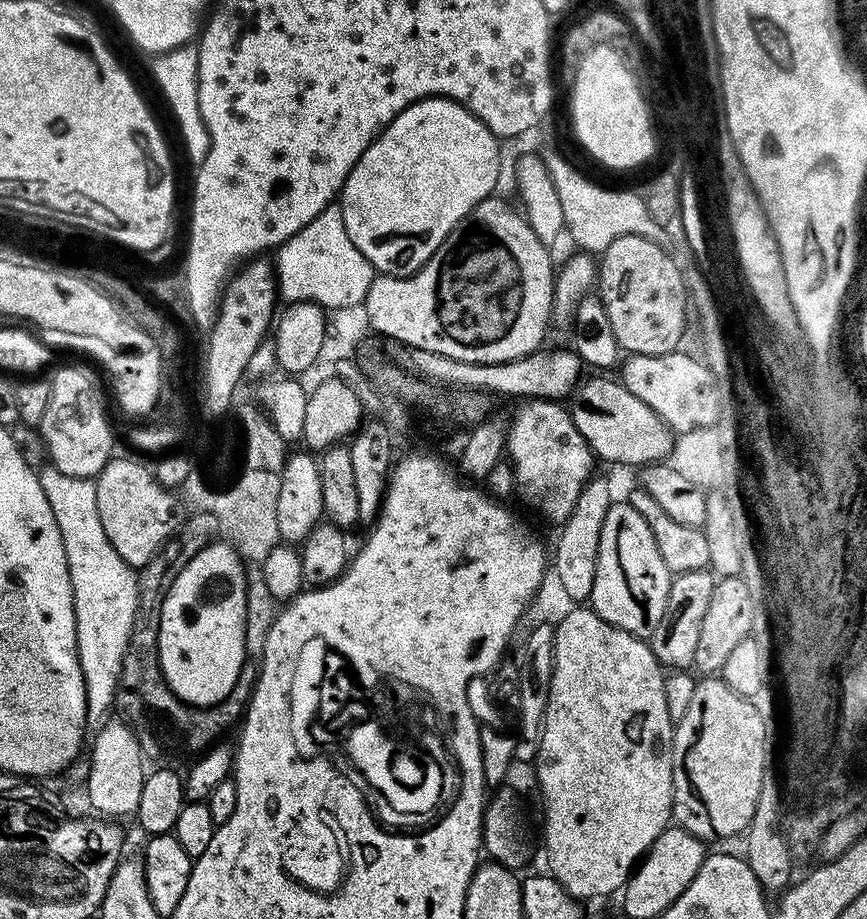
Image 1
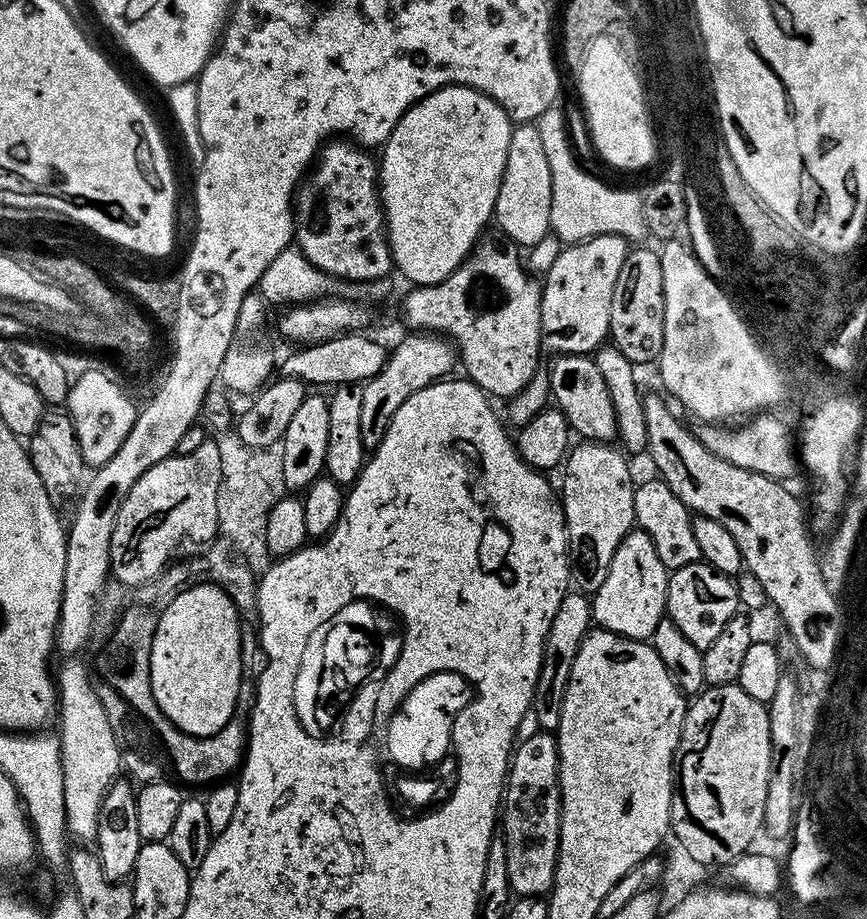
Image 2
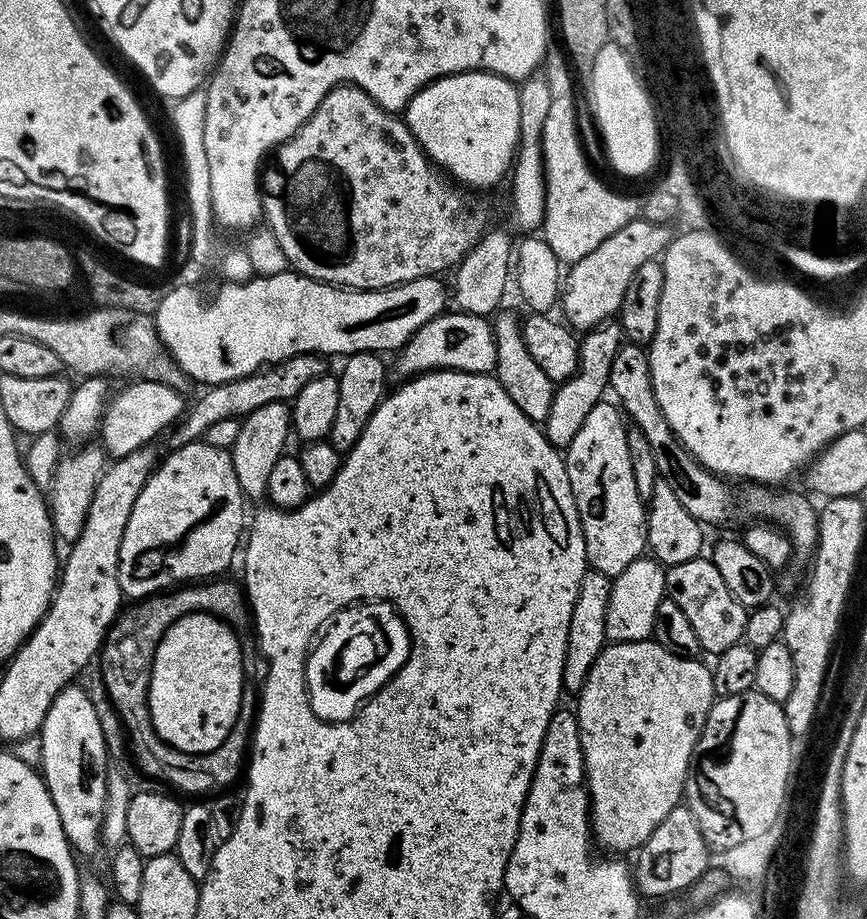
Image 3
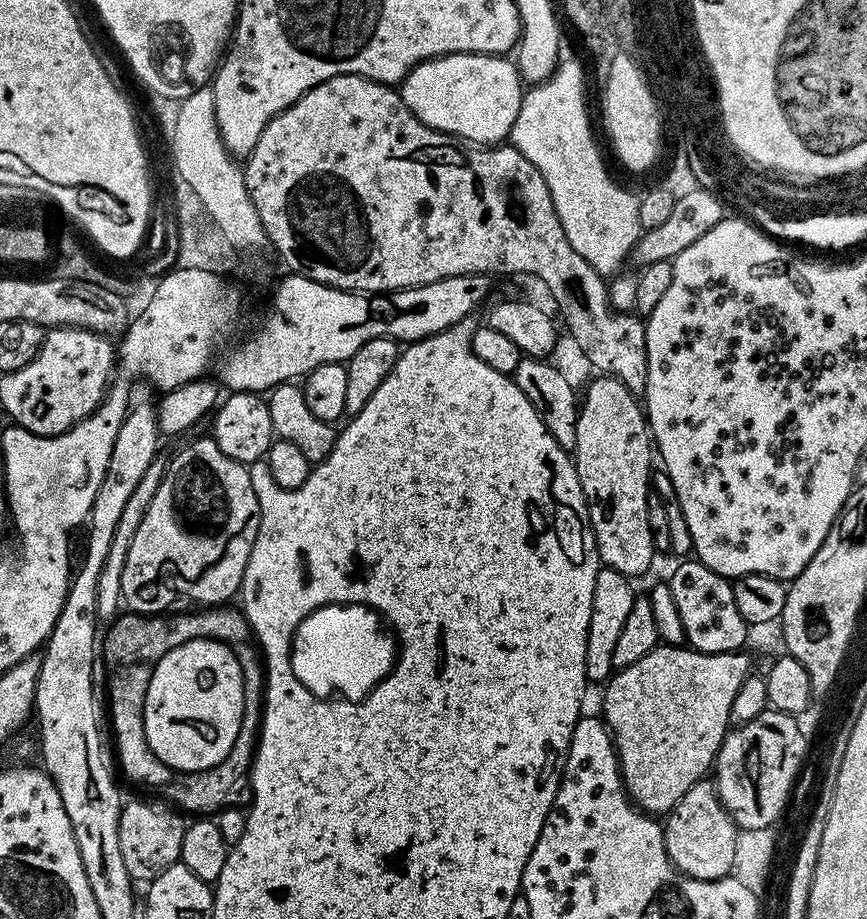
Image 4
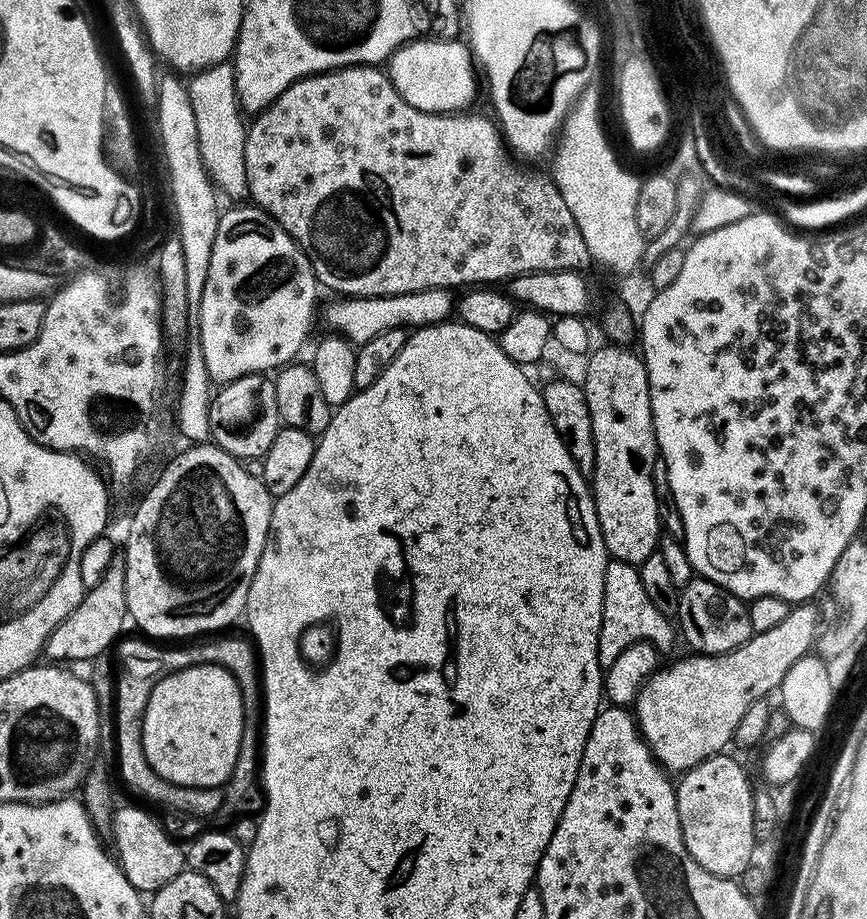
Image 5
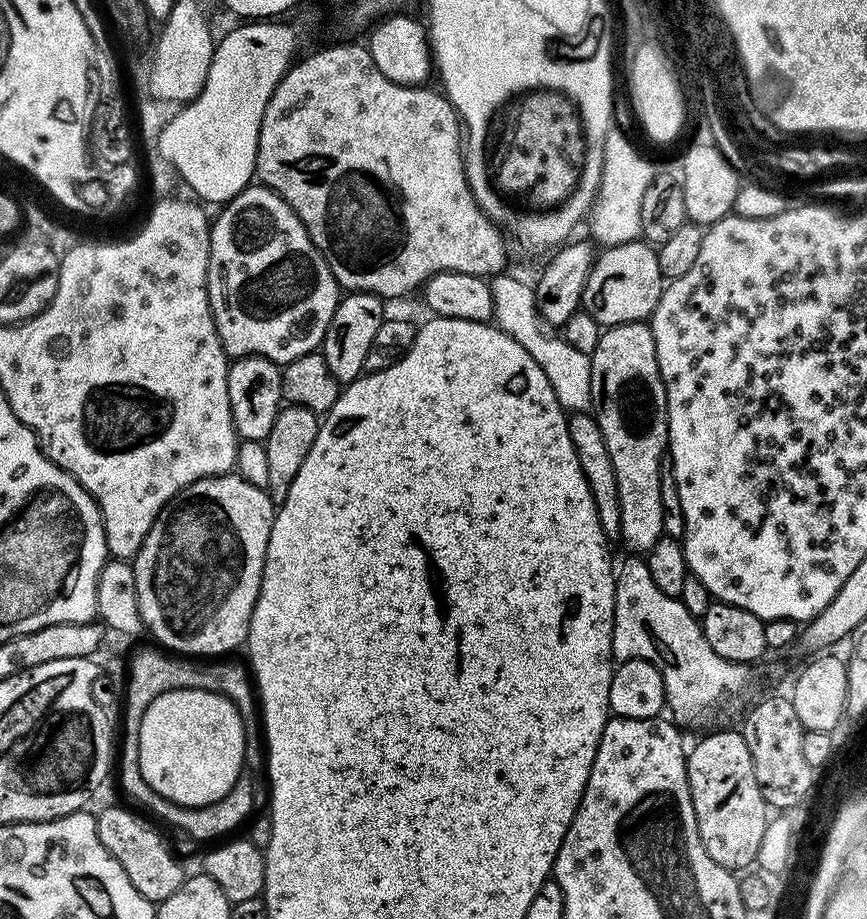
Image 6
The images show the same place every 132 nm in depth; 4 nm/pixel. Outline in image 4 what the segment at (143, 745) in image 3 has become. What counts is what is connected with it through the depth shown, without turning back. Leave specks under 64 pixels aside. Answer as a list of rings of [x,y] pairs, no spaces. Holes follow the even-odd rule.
[[[242,722],[238,738],[234,746],[230,746],[230,754],[226,754],[218,766],[210,766],[201,772],[185,772],[175,777],[176,785],[175,780],[171,785],[173,798],[185,808],[185,813],[196,812],[192,814],[215,814],[223,808],[247,805],[252,799],[251,774],[257,747],[258,734],[252,731],[252,724]]]

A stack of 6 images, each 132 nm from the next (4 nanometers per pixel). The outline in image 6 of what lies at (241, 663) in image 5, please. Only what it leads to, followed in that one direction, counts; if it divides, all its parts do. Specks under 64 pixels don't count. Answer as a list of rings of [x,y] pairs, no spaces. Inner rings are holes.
[[[153,648],[154,650],[144,650],[140,653],[138,653],[133,660],[130,660],[129,666],[128,666],[128,671],[126,674],[126,683],[128,682],[128,686],[125,690],[124,688],[124,696],[125,696],[125,692],[126,692],[126,716],[124,718],[124,742],[122,744],[122,749],[120,749],[120,756],[122,756],[124,759],[126,760],[138,760],[138,734],[140,733],[141,730],[141,720],[142,720],[142,715],[146,712],[146,710],[149,709],[150,704],[152,703],[152,701],[154,700],[154,698],[156,697],[160,697],[162,693],[166,693],[169,692],[170,690],[174,690],[174,689],[202,689],[202,690],[210,690],[211,692],[221,692],[223,693],[224,696],[226,696],[230,701],[232,701],[232,703],[235,705],[235,707],[239,710],[239,714],[240,715],[245,715],[248,716],[248,712],[251,711],[251,707],[252,705],[256,702],[256,698],[254,695],[254,690],[252,687],[252,682],[249,676],[249,673],[247,672],[247,669],[245,668],[245,670],[238,664],[224,664],[224,663],[228,663],[228,662],[223,662],[220,660],[216,660],[213,662],[202,662],[199,664],[202,664],[200,666],[194,666],[192,664],[192,662],[186,661],[186,660],[181,660],[172,656],[169,656],[170,658],[164,656],[166,655],[163,651],[160,651],[159,649]]]

